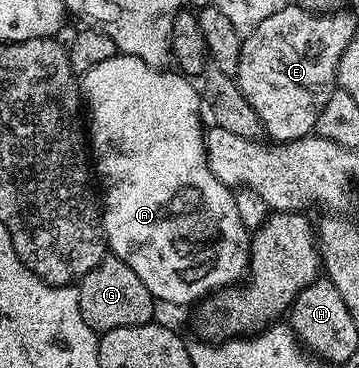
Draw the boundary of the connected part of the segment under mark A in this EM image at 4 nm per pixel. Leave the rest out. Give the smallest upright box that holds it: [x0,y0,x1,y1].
[81,52,252,306]

